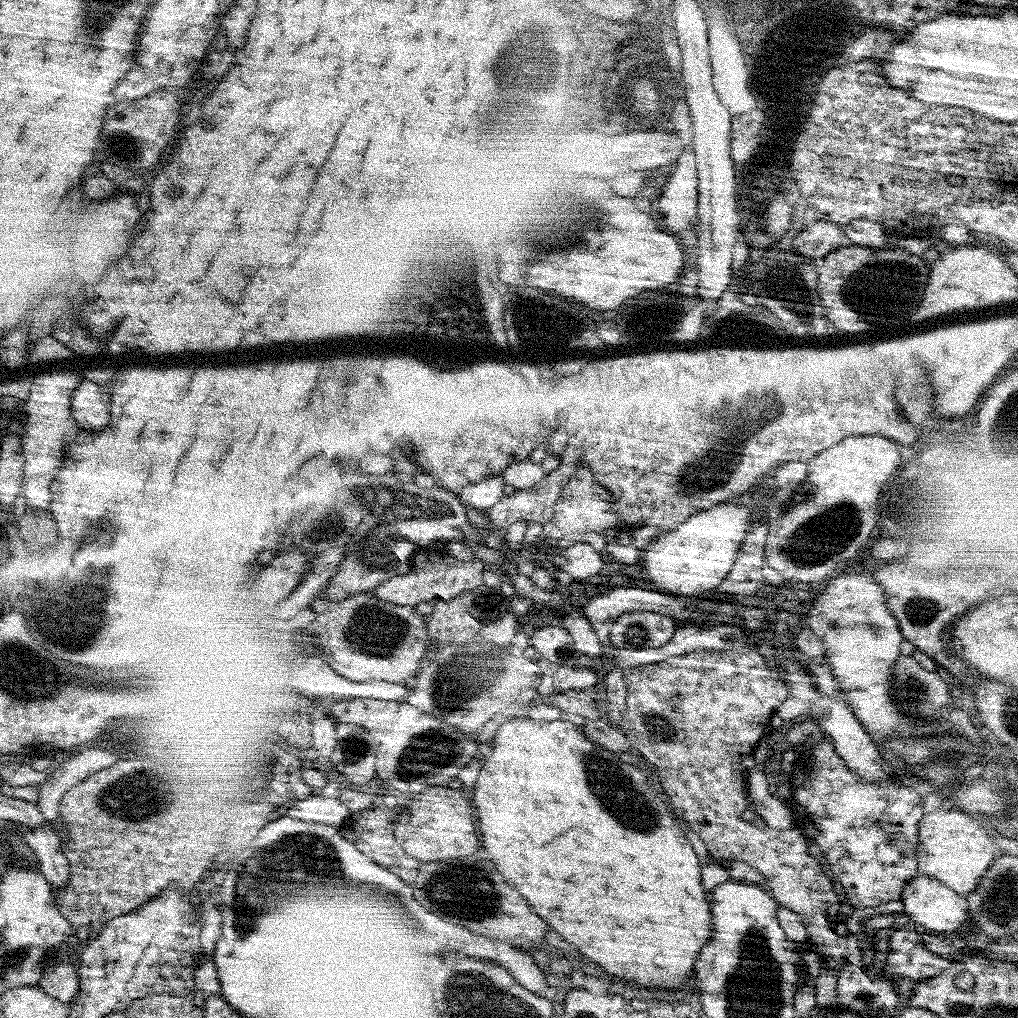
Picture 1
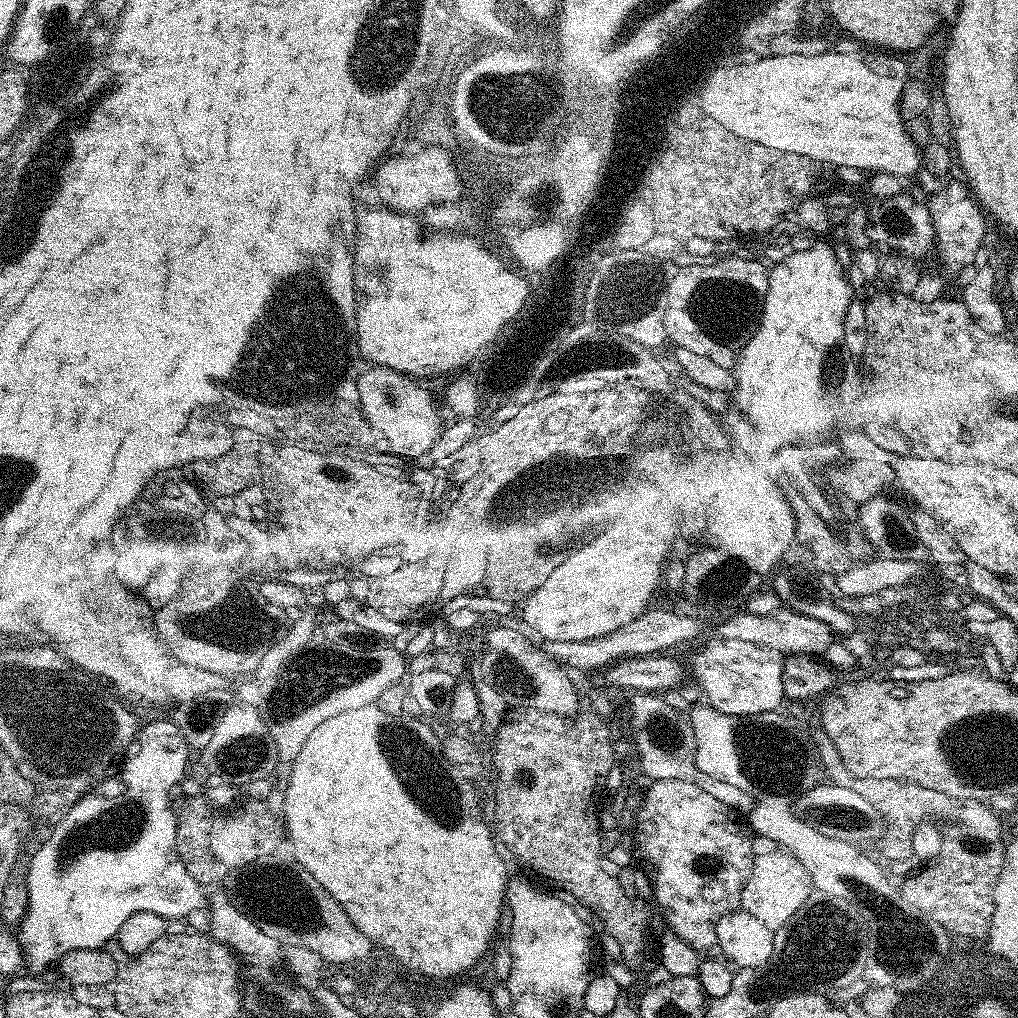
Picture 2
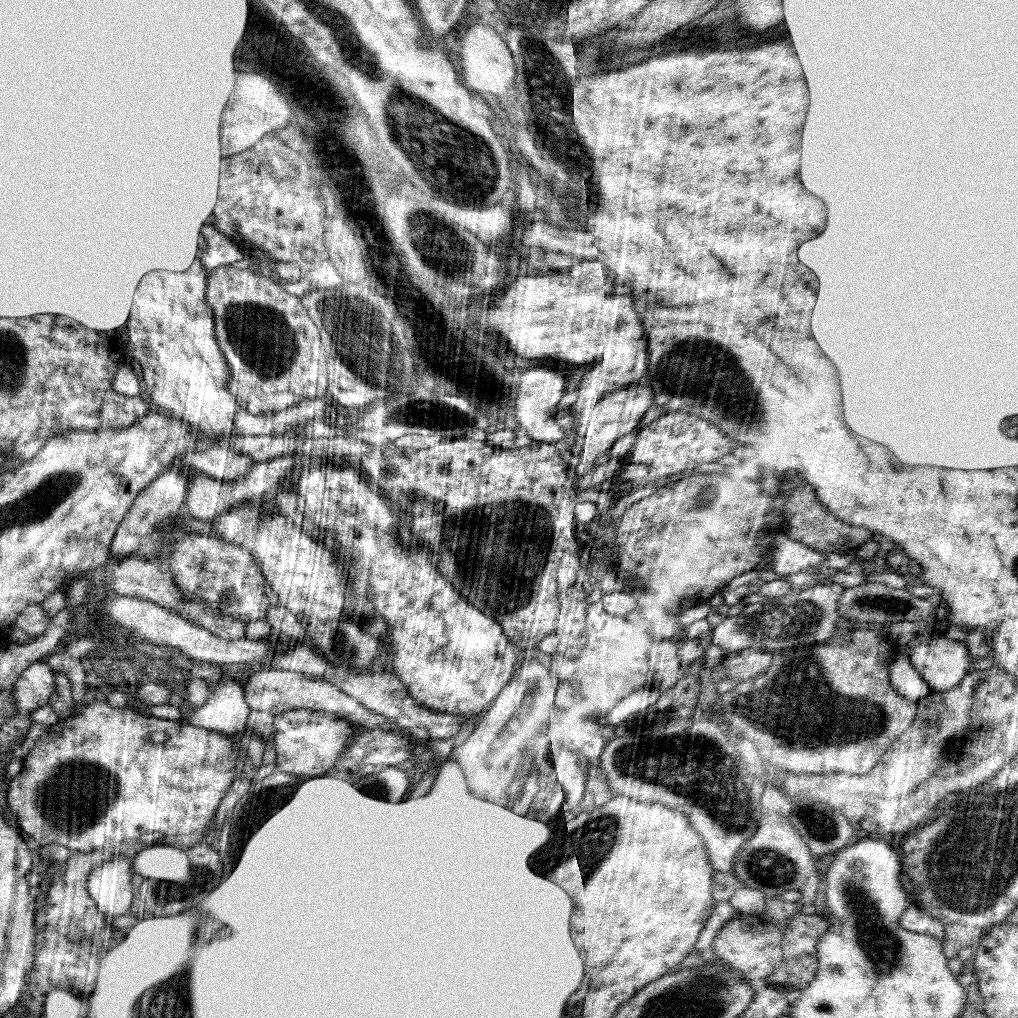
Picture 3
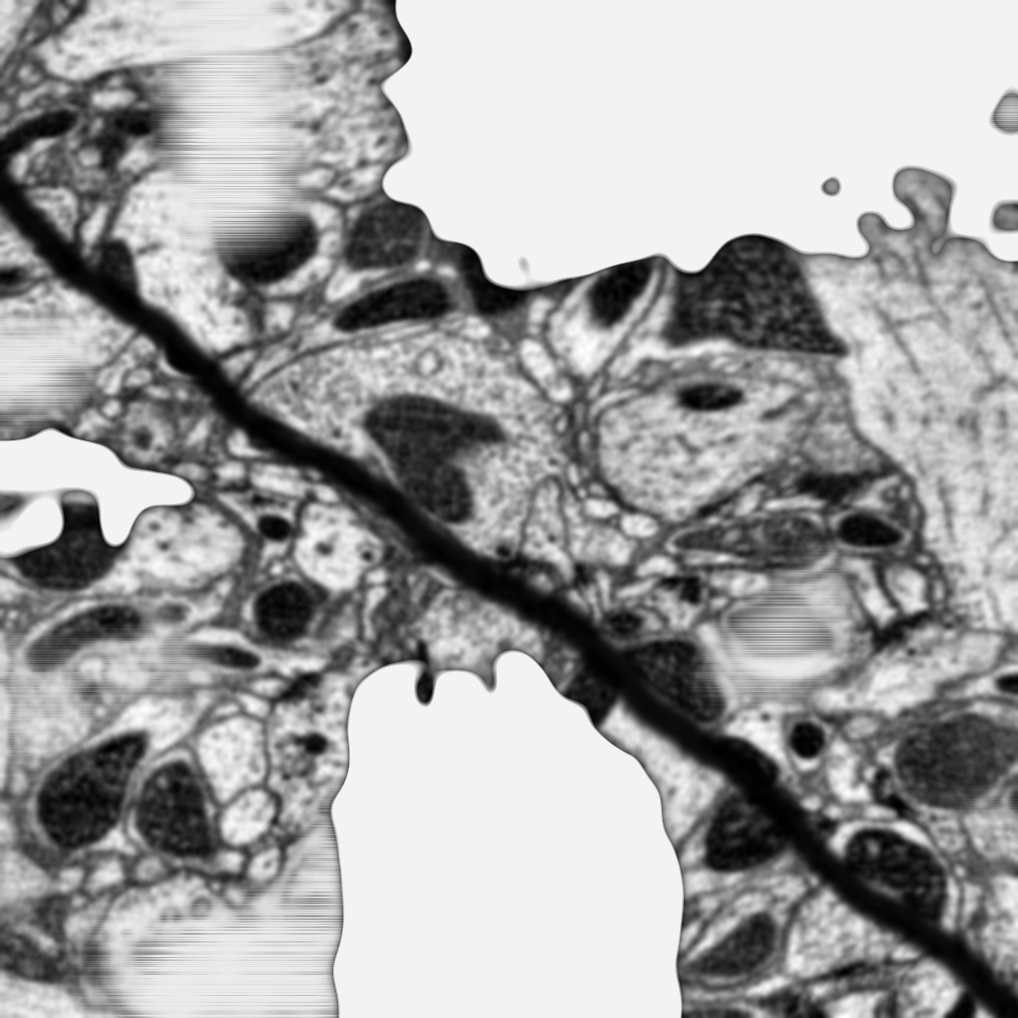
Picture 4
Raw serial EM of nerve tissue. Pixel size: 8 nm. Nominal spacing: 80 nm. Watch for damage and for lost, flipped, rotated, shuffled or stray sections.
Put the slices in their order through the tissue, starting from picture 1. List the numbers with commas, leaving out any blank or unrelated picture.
1, 4, 2, 3

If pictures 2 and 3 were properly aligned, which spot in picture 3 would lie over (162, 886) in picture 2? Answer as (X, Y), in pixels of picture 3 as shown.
(825, 1008)

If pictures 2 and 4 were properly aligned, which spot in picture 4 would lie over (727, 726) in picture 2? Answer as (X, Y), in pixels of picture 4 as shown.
(334, 595)

